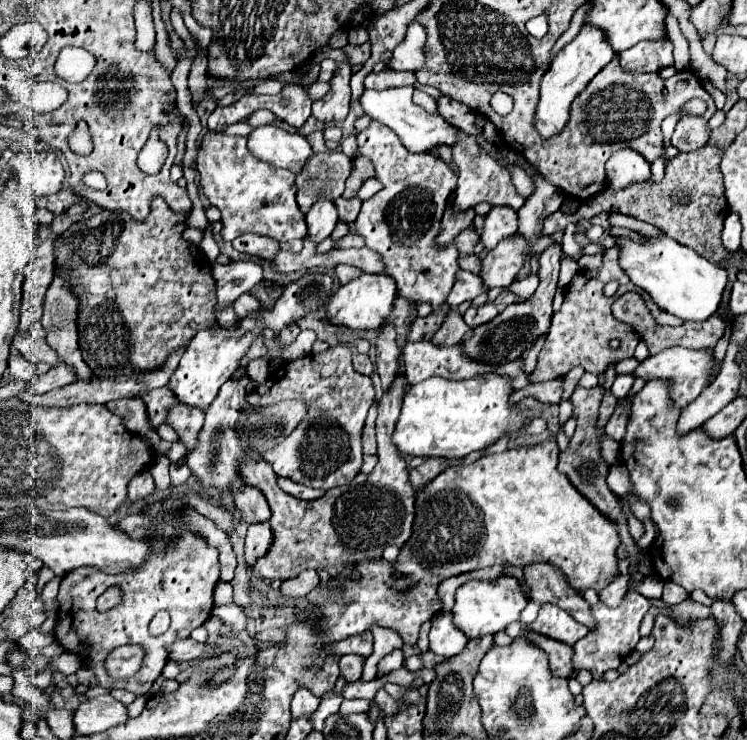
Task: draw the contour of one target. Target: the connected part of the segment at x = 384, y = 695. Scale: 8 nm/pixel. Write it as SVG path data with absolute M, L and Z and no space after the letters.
M381 688L375 695L374 700L378 703L381 711L387 716L394 715L399 710L398 702L395 701L384 688Z

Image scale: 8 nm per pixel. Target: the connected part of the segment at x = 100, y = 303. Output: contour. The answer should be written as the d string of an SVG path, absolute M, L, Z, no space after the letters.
M155 197L148 219L142 223L124 211L102 211L86 221L74 223L56 237L54 273L66 277L70 291L80 301L78 343L86 365L98 377L128 377L160 369L160 365L166 363L166 357L184 347L196 331L216 323L212 315L212 307L216 303L216 281L212 277L210 263L198 245L180 237L186 215L178 215L176 233L176 215L178 213L174 213L162 197Z

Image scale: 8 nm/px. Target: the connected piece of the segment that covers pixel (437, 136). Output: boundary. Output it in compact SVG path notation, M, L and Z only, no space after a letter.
M390 87L384 91L374 91L374 89L364 89L360 97L360 105L368 117L374 121L388 125L394 129L394 133L402 139L408 151L412 153L422 153L422 151L432 151L438 143L452 145L456 141L456 131L454 127L446 125L446 121L438 115L426 113L422 107L412 103L412 91L414 87Z

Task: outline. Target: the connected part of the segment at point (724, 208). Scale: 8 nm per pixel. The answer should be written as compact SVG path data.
M710 139L704 149L696 149L690 153L680 153L670 159L666 165L666 177L662 183L646 181L646 183L634 183L628 189L610 191L610 188L596 193L585 200L576 215L563 213L558 210L544 221L544 233L554 235L556 231L564 231L568 223L574 223L578 219L592 219L594 215L602 211L622 211L624 215L632 215L640 221L652 223L660 227L668 237L674 241L692 247L702 257L706 255L710 261L714 261L718 267L730 257L730 251L726 251L720 243L720 231L724 217L730 213L728 203L724 197L724 185L722 185L722 173L718 169L718 161L722 161L722 145L714 139Z

